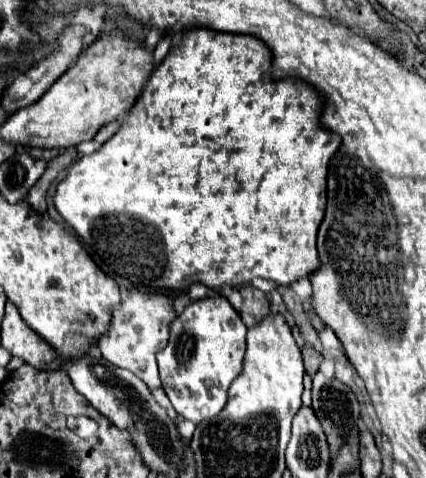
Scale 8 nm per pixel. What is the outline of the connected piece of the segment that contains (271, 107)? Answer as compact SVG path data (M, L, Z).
M188 29L188 31L180 37L180 41L178 41L176 45L170 47L170 51L168 51L168 55L164 57L164 61L154 69L150 81L146 83L144 91L140 93L136 105L132 107L132 111L128 113L128 119L120 125L120 129L118 129L96 153L82 155L80 159L76 159L76 161L72 163L68 175L58 183L56 195L54 195L54 207L56 207L56 211L58 211L58 213L62 215L62 219L74 229L74 233L82 239L82 243L86 245L86 249L88 249L88 253L92 255L94 263L96 263L108 277L112 277L112 279L120 285L120 289L124 289L124 291L132 291L132 289L134 289L134 291L142 291L142 293L152 293L152 291L188 291L192 283L202 283L202 285L206 285L206 287L218 291L218 289L222 289L224 285L228 285L228 287L242 287L242 285L250 283L254 277L270 279L270 281L274 281L274 283L278 283L278 285L290 285L290 283L302 279L302 277L312 275L316 269L320 269L320 257L318 257L318 251L316 251L316 233L318 233L318 227L320 227L320 223L322 223L322 219L324 219L324 209L326 209L326 173L328 173L328 161L330 161L330 157L338 151L338 147L340 147L340 137L338 137L336 133L332 133L332 131L328 131L328 129L324 129L324 127L320 125L320 119L318 119L318 117L320 117L320 111L322 111L322 105L320 105L322 99L320 99L318 91L316 91L314 87L310 87L308 83L298 81L298 79L280 79L280 81L272 79L272 75L270 75L270 63L272 63L270 49L268 49L260 39L256 39L256 37L252 37L252 35L232 35L232 33L212 31L212 29Z

